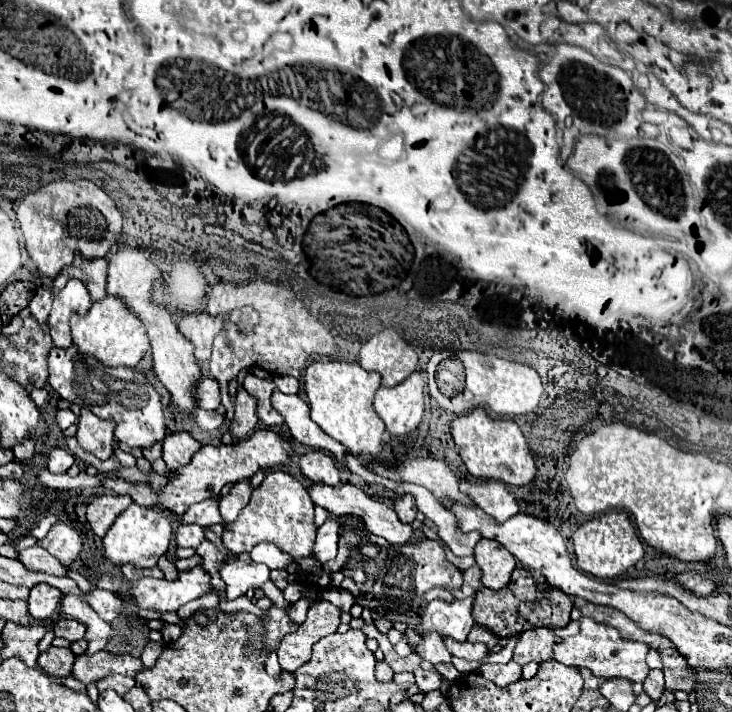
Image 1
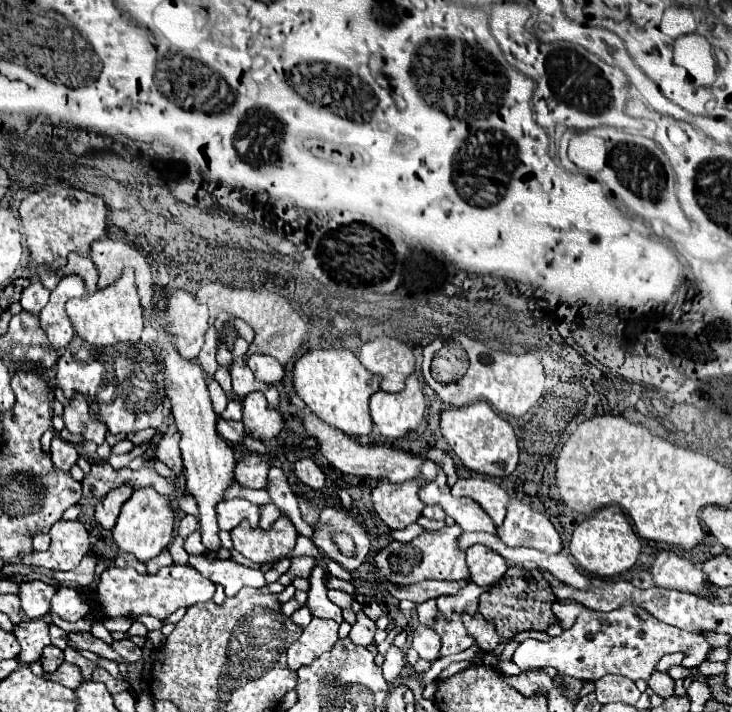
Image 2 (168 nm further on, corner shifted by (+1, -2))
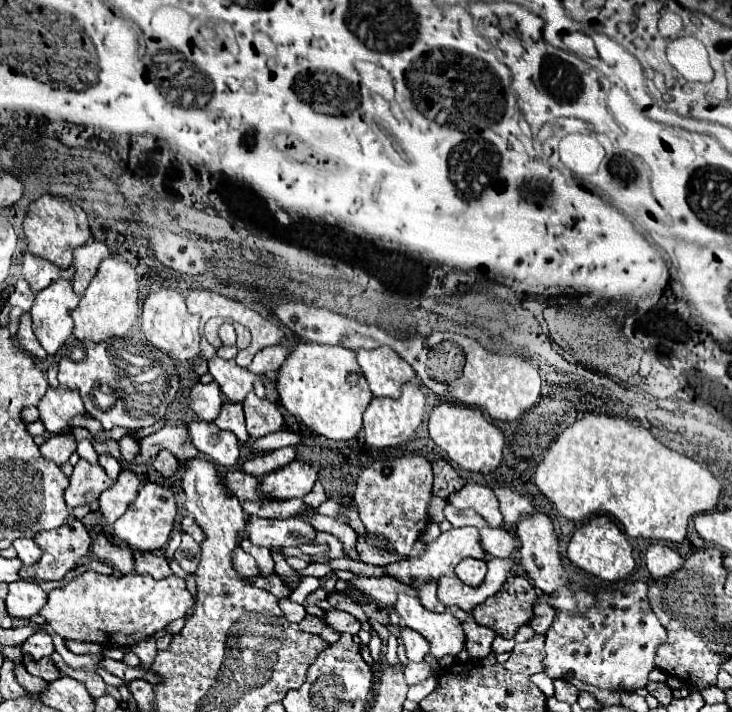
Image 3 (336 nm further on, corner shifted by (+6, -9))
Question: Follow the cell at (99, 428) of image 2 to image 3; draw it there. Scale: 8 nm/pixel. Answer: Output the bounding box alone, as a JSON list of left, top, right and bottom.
[38,387,86,433]

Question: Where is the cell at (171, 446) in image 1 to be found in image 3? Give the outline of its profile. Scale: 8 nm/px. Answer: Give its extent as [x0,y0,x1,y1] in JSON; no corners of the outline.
[152,451,178,477]

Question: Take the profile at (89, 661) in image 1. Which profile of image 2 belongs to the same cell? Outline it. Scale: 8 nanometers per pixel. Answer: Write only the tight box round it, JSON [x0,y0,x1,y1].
[45,662,83,688]

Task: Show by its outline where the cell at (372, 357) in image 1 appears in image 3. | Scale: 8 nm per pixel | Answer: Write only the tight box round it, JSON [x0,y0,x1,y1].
[356,347,414,399]

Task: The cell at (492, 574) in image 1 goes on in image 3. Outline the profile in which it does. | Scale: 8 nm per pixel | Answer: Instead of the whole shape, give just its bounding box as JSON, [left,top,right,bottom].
[454,557,486,587]

